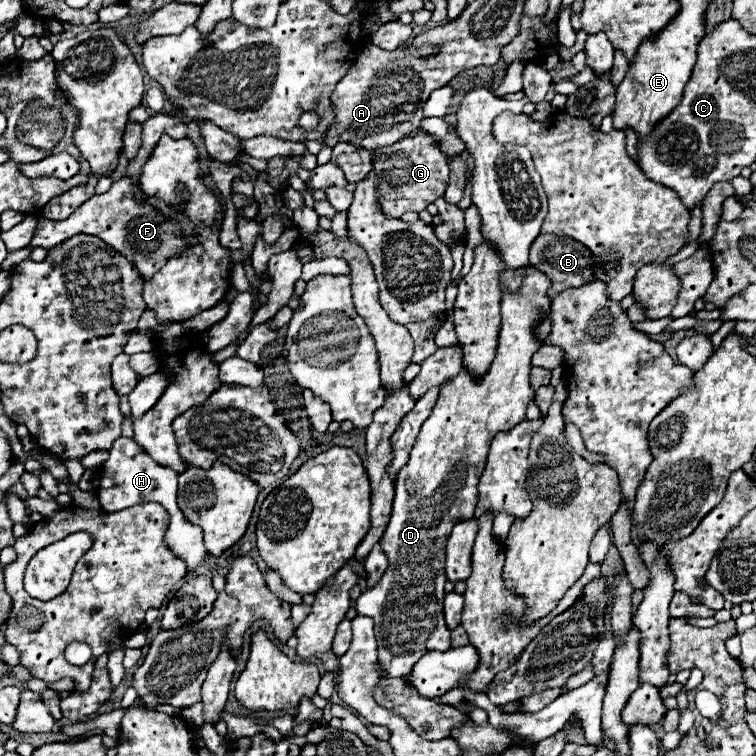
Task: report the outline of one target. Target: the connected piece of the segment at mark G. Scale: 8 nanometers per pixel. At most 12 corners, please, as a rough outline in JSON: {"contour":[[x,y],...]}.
{"contour":[[424,132],[374,154],[382,210],[400,218],[442,196],[450,170]]}

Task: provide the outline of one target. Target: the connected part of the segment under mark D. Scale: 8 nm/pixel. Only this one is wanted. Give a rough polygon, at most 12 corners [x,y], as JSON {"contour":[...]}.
{"contour":[[522,266],[494,362],[442,384],[356,612],[388,676],[450,648],[446,540],[536,396],[552,282]]}

